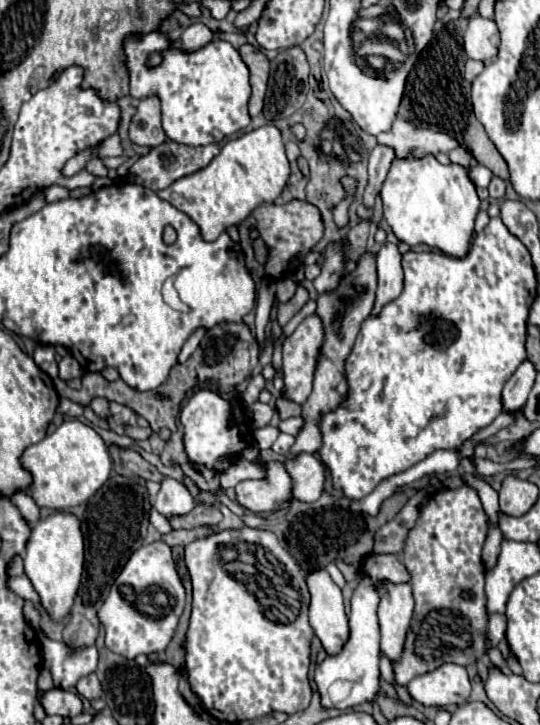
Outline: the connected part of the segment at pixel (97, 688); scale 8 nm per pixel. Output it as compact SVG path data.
M95 673L83 677L75 687L77 687L77 693L79 693L81 697L89 699L89 701L101 697L101 685L99 685L99 679L97 679Z

